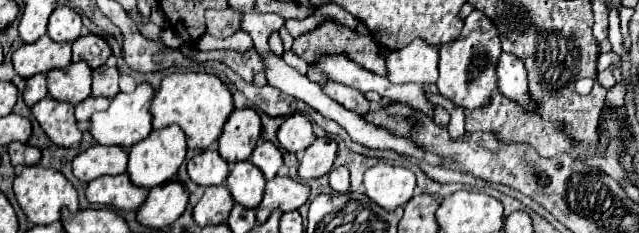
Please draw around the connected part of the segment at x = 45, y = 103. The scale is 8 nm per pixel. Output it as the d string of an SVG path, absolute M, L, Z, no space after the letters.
M45 96L41 102L37 102L31 108L37 122L43 126L45 134L63 148L79 146L81 142L81 130L77 128L75 120L75 106L69 102L57 102L51 96Z

